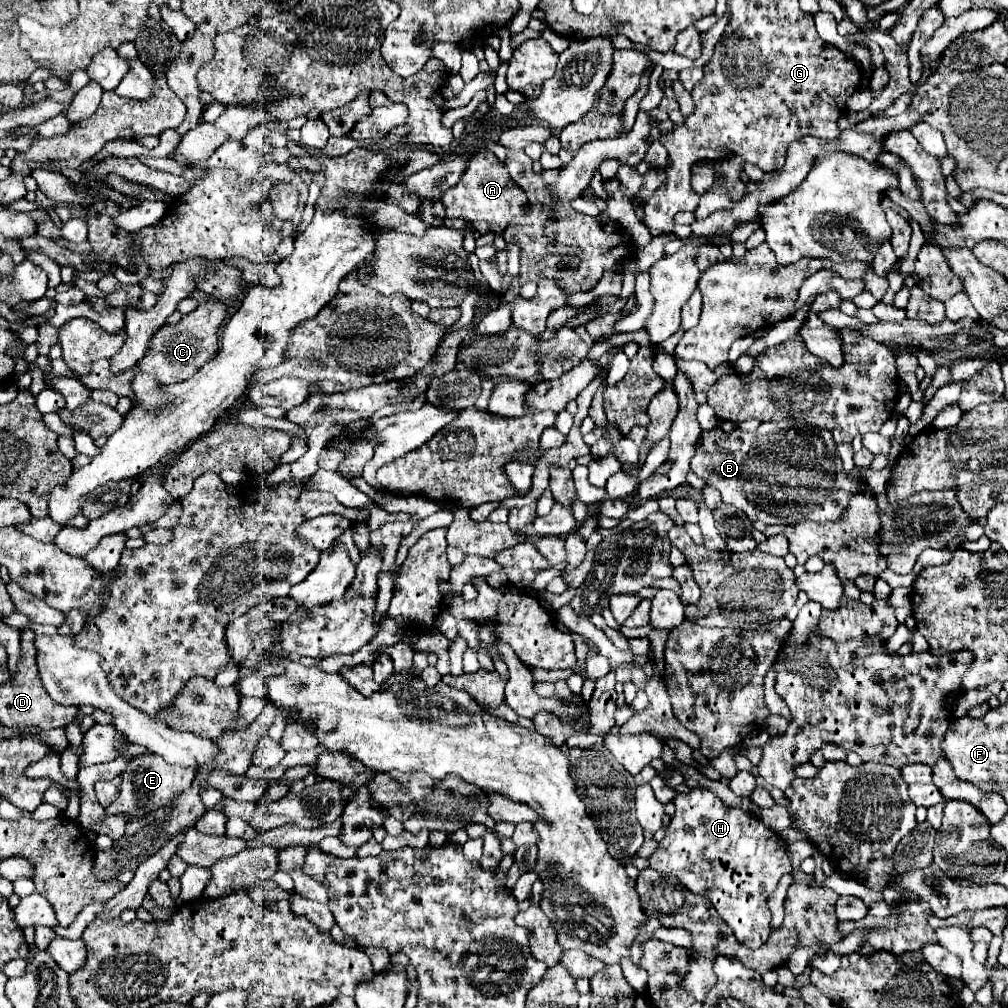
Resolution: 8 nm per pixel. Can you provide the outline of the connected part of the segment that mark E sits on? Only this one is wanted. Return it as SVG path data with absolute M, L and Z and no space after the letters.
M153 753L137 755L127 763L127 769L121 775L123 783L121 783L119 797L107 809L111 809L113 813L125 813L139 819L147 813L157 811L159 807L167 807L181 791L187 791L187 787L191 787L193 777L195 777L195 769L191 767L173 767L165 763L165 759L159 759Z

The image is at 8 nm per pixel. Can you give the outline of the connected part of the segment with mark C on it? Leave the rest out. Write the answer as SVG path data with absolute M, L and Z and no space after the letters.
M193 291L191 297L199 301L199 307L189 315L185 315L177 325L161 327L153 337L147 355L137 363L137 367L159 377L159 381L165 385L193 377L199 371L199 367L203 367L203 363L211 361L217 355L217 349L219 349L217 331L221 321L225 319L225 305L201 291Z

